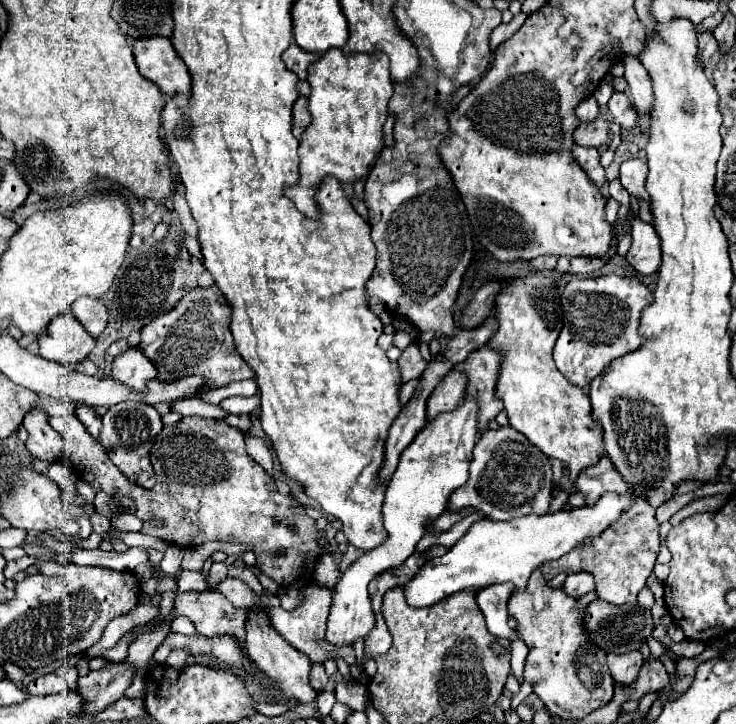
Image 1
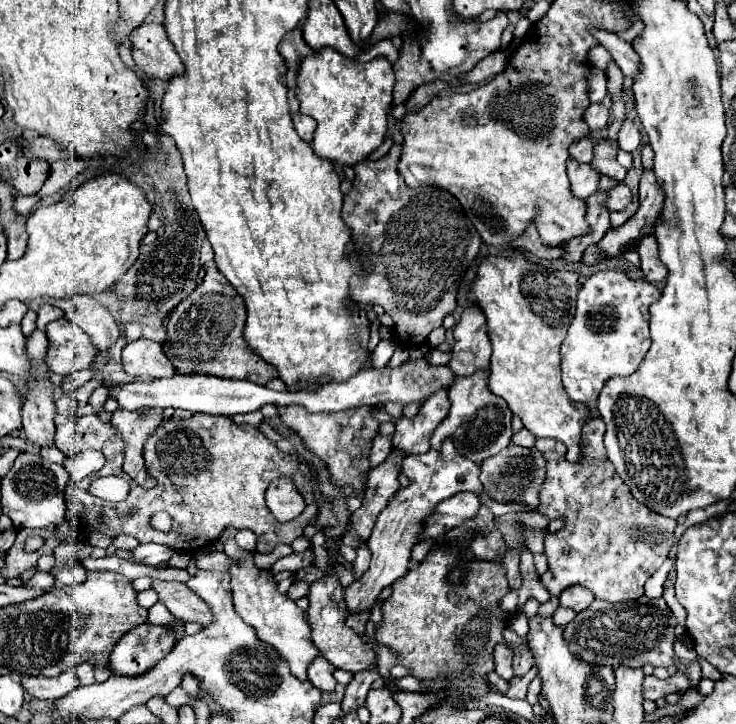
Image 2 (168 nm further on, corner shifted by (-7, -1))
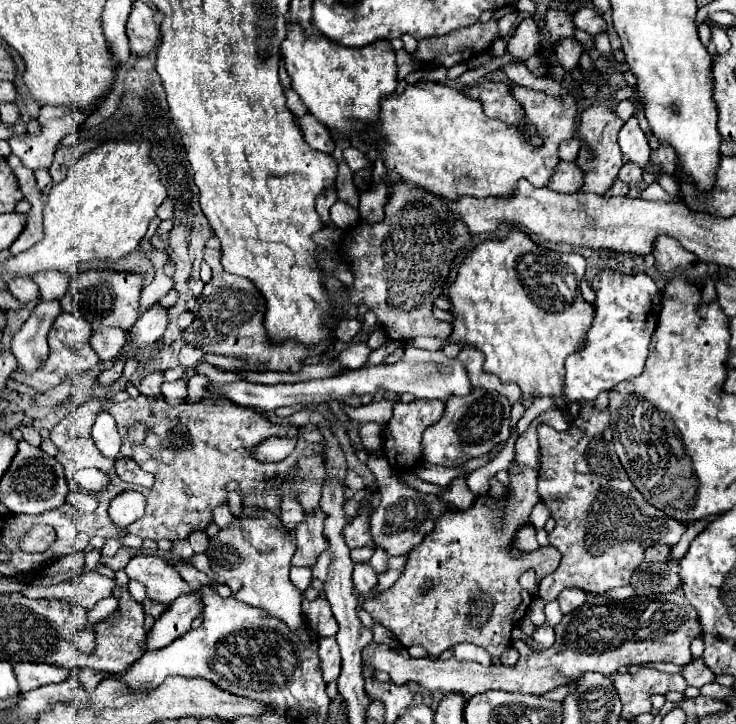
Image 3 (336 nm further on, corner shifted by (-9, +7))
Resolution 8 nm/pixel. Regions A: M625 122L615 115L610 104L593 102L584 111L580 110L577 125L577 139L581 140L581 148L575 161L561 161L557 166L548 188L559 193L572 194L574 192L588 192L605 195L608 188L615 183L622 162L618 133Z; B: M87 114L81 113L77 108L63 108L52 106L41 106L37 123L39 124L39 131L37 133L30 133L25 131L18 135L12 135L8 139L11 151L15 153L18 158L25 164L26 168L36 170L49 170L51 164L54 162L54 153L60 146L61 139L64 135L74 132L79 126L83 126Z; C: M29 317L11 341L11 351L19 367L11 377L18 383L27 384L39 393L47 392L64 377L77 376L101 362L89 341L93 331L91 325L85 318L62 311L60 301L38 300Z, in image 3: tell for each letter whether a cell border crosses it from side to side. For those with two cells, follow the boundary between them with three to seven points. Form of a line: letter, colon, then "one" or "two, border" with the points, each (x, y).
A: two, border (575, 161), (584, 173), (581, 190)
B: one
C: two, border (63, 311), (53, 321), (47, 333), (47, 358), (30, 374), (18, 369)

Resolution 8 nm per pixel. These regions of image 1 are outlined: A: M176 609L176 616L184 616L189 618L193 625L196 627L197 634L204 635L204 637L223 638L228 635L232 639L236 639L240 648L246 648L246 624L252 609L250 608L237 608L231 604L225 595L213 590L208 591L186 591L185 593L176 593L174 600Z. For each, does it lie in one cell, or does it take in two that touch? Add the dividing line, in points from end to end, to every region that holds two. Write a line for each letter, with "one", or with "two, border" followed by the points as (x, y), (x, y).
A: one

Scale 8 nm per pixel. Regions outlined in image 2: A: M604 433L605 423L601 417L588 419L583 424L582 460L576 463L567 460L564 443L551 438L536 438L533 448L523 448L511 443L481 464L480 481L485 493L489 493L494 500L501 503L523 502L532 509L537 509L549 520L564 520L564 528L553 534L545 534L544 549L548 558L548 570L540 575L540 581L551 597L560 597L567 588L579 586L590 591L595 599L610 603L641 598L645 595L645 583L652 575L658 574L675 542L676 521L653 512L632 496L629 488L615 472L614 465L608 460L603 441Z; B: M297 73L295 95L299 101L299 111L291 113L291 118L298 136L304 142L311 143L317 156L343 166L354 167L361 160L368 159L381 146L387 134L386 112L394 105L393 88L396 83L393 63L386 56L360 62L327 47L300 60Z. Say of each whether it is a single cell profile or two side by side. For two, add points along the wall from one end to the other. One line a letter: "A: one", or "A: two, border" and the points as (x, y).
A: two, border (534, 446), (545, 462), (545, 473), (538, 492), (537, 508)
B: two, border (299, 110), (315, 120), (316, 125), (311, 142)

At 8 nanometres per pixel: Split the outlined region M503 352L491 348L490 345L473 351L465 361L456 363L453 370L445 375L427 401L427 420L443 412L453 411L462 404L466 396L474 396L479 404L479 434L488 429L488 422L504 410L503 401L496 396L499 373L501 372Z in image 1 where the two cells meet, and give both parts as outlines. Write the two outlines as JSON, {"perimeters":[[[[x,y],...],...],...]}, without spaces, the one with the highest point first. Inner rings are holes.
{"perimeters":[[[[490,345],[473,351],[465,361],[456,363],[455,370],[467,375],[466,396],[474,396],[479,404],[479,434],[488,429],[488,422],[504,410],[503,401],[496,396],[503,352]]],[[[453,369],[445,375],[427,401],[427,420],[462,404],[467,392],[467,375]]]]}

